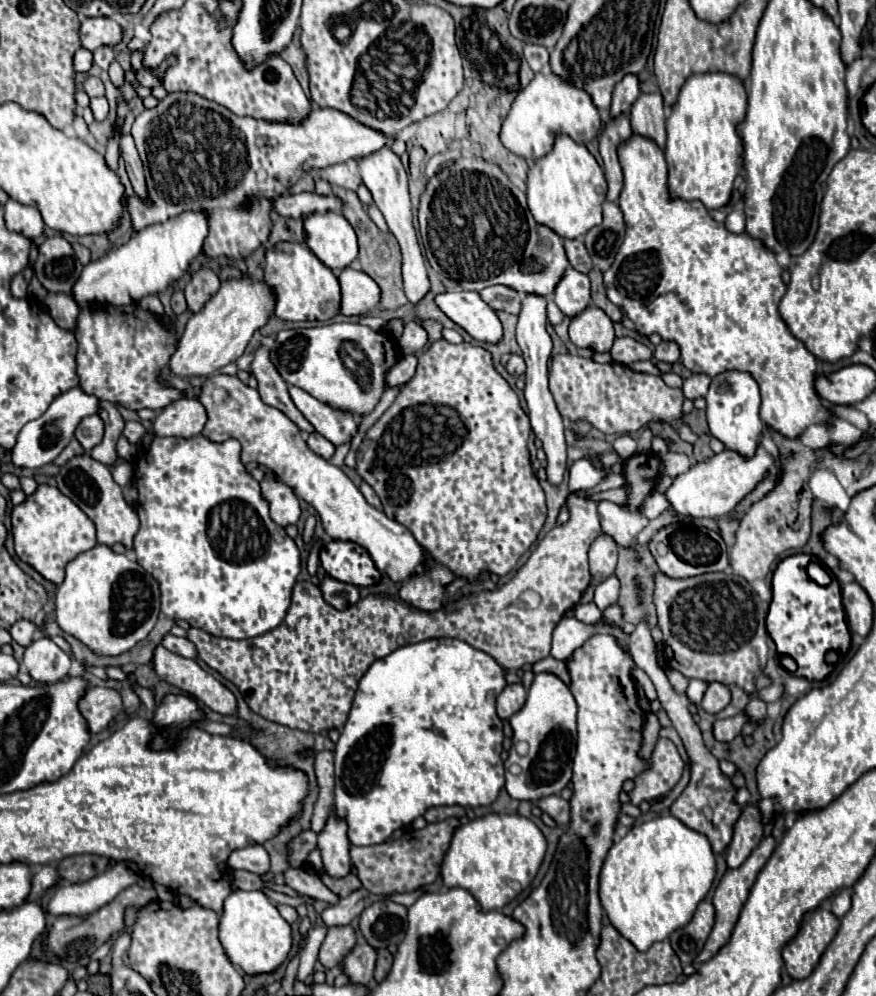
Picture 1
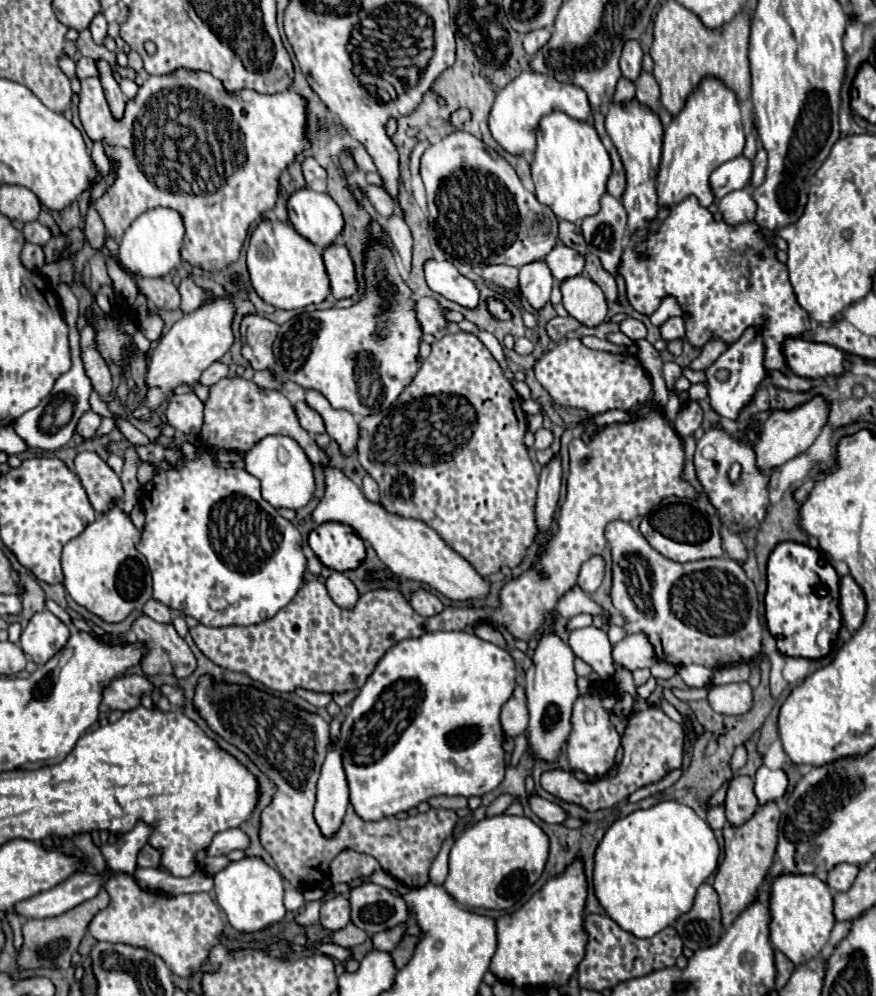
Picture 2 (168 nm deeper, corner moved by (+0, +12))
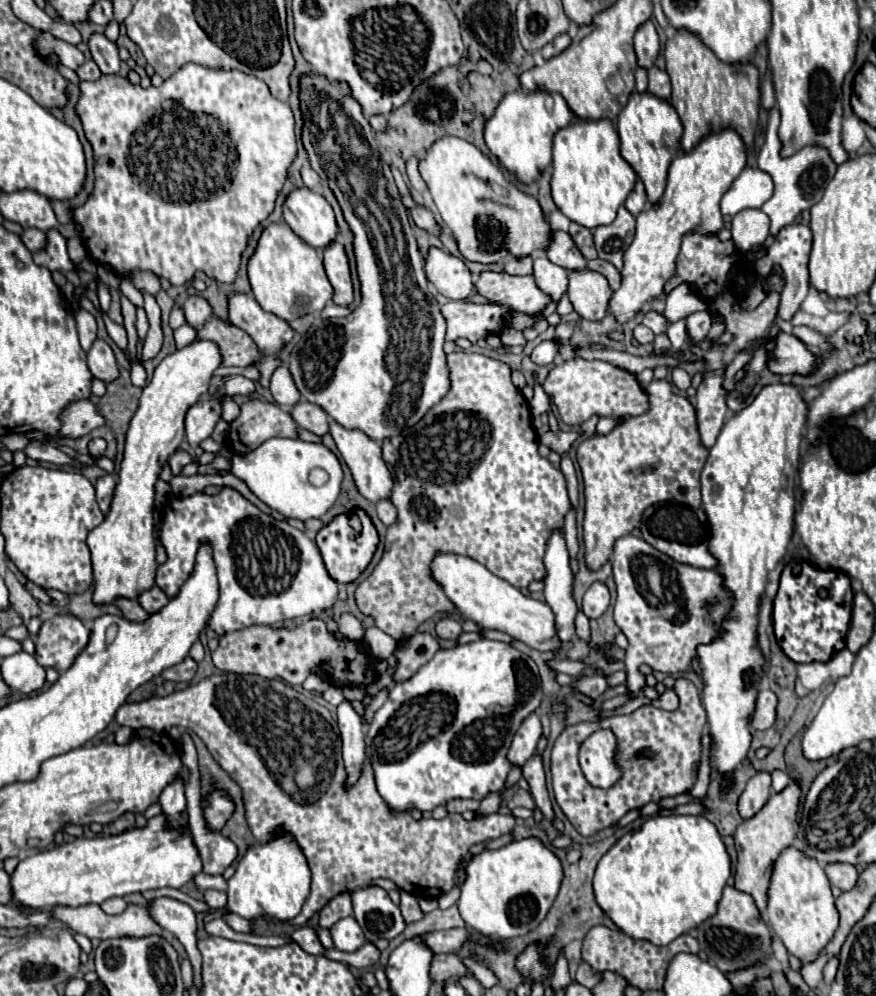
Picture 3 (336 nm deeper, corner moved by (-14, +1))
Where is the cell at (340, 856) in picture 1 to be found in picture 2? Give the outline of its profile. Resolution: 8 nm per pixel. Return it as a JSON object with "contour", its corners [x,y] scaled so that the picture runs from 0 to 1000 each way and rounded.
{"contour":[[[384,745],[377,747],[372,763],[368,767],[368,777],[363,783],[358,821],[370,839],[379,839],[395,817],[397,809],[397,787],[395,775],[390,771],[390,757]]]}

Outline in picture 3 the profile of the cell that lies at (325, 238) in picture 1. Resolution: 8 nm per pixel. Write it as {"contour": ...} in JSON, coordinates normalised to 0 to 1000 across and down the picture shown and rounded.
{"contour":[[[336,190],[324,204],[324,220],[333,232],[358,250],[372,250],[386,236],[386,224],[377,204],[349,190]]]}

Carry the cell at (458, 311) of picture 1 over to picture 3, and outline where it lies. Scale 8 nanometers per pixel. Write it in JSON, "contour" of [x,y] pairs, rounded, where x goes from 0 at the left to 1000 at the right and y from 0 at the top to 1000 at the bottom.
{"contour":[[[498,248],[489,252],[486,258],[486,276],[491,284],[511,300],[527,302],[534,300],[541,292],[539,276],[527,260],[516,258]]]}

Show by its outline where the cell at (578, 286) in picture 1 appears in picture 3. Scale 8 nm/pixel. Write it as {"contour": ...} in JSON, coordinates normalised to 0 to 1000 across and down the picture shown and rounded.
{"contour":[[[635,232],[630,248],[623,252],[626,260],[646,272],[667,272],[669,270],[669,260],[660,252],[660,248],[653,244],[653,238],[648,234]]]}

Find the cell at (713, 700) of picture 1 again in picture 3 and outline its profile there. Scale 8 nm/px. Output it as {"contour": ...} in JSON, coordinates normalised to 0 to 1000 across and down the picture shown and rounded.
{"contour":[[[872,690],[865,694],[863,710],[861,716],[856,718],[856,730],[872,734],[884,728],[884,722],[886,722],[886,698],[877,690]]]}

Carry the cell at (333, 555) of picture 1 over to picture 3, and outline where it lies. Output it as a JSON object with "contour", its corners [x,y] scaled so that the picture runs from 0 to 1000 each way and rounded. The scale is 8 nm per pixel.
{"contour":[[[409,515],[411,523],[413,523],[413,533],[404,533],[402,527],[397,525],[397,519],[388,517],[384,521],[379,521],[374,527],[370,527],[361,539],[361,547],[370,559],[372,571],[377,575],[379,581],[384,581],[386,585],[402,585],[404,581],[411,579],[411,575],[420,569],[420,565],[425,563],[427,555],[429,555],[429,547],[432,547],[432,535],[425,527],[425,523],[416,517]]]}

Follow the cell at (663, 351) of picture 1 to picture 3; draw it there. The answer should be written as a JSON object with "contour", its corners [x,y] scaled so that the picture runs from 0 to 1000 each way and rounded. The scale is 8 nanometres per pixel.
{"contour":[[[799,312],[799,314],[792,314],[783,320],[783,332],[785,332],[785,338],[790,342],[804,342],[808,330],[813,326],[813,320],[811,320],[811,314],[808,312]]]}

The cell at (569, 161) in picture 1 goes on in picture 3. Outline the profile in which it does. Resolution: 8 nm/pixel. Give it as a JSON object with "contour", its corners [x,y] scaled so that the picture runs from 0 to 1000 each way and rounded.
{"contour":[[[694,119],[655,123],[632,136],[630,198],[635,208],[655,224],[678,230],[699,224],[705,208],[724,190],[726,174],[708,156],[708,140]]]}

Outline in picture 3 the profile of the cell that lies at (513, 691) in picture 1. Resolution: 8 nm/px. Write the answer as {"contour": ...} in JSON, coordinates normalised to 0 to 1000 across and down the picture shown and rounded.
{"contour":[[[605,716],[591,736],[587,738],[587,744],[584,744],[584,750],[580,754],[580,762],[584,768],[598,768],[610,756],[612,756],[612,748],[614,748],[614,742],[619,740],[619,726],[616,726],[616,720],[612,716]]]}

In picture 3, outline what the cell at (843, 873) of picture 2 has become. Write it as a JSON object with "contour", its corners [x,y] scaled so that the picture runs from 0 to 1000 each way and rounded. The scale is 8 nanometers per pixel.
{"contour":[[[950,866],[950,868],[943,868],[943,879],[947,883],[947,887],[961,895],[970,895],[977,891],[979,887],[979,872],[968,868],[968,866]]]}

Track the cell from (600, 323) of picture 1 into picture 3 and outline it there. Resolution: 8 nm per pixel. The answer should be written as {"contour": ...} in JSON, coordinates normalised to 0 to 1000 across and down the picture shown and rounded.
{"contour":[[[653,272],[648,276],[651,288],[648,298],[655,306],[655,312],[671,322],[687,322],[694,316],[694,306],[699,300],[699,290],[689,276],[680,272]]]}

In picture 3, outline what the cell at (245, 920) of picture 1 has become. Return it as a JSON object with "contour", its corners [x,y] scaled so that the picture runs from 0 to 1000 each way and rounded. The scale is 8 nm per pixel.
{"contour":[[[320,838],[304,848],[285,850],[272,864],[269,877],[260,883],[260,915],[279,921],[281,925],[331,925],[336,923],[354,895],[354,872],[345,854],[331,838]]]}

